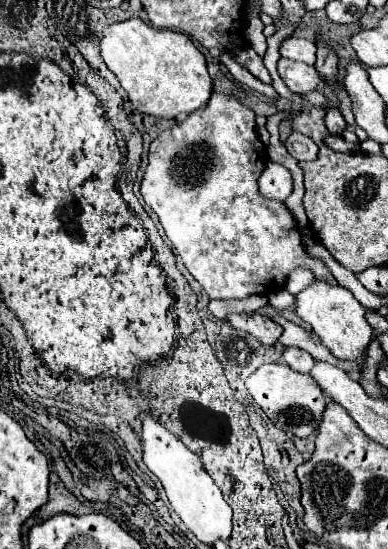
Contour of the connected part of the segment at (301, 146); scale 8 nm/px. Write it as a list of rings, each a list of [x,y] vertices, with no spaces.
[[[293,132],[289,138],[287,138],[287,150],[289,150],[289,154],[293,156],[293,158],[297,158],[299,162],[303,162],[303,160],[315,160],[317,158],[317,150],[319,150],[319,146],[309,138],[309,136],[303,136],[303,134],[297,134],[297,132]]]

